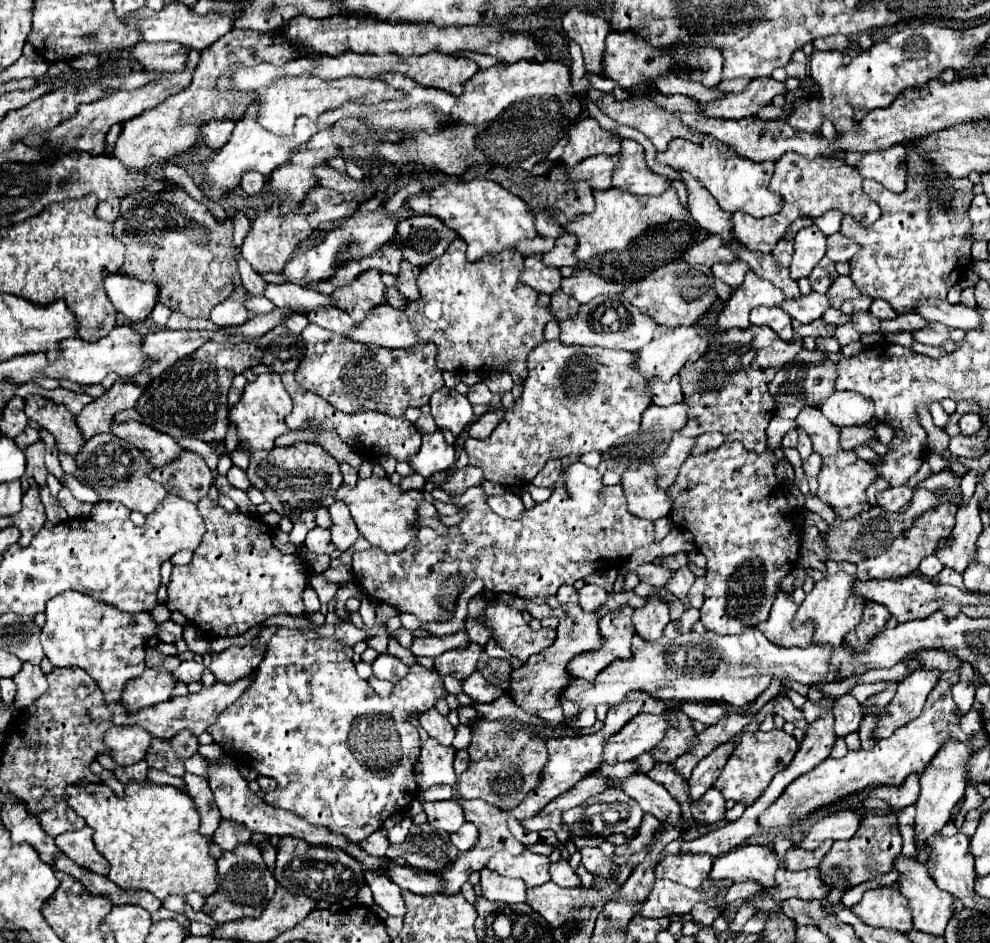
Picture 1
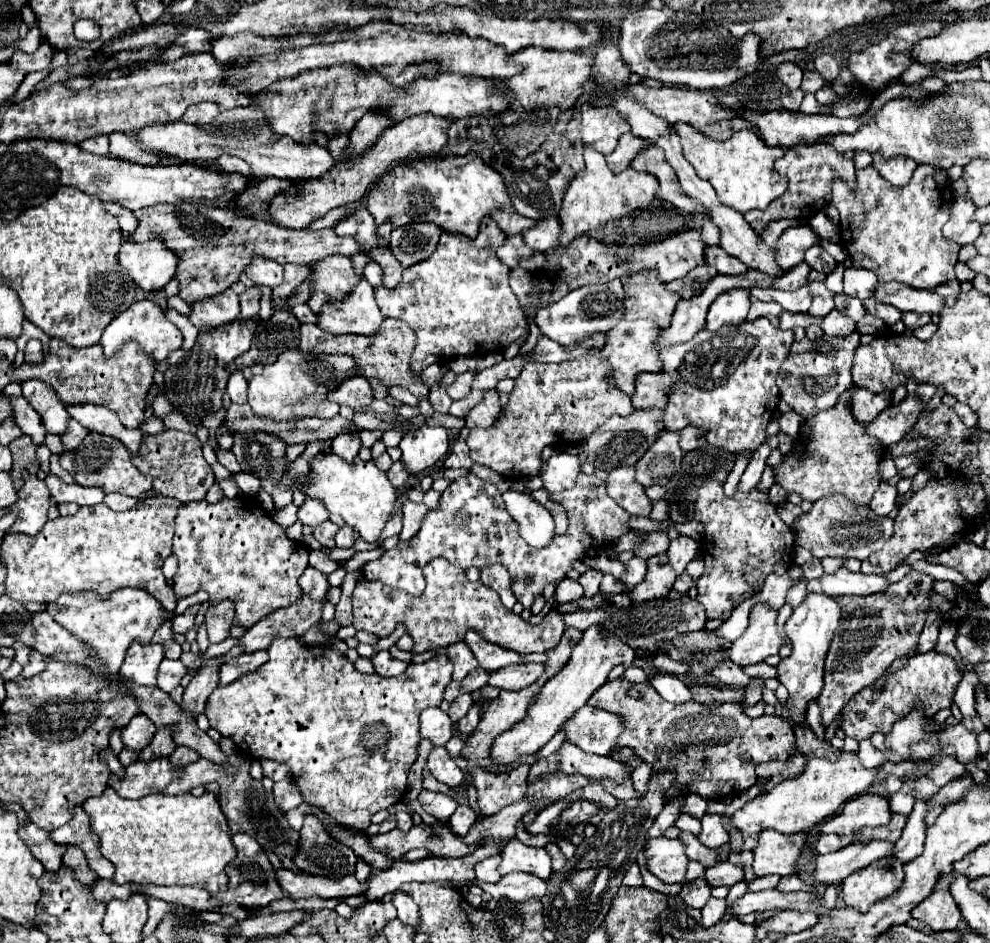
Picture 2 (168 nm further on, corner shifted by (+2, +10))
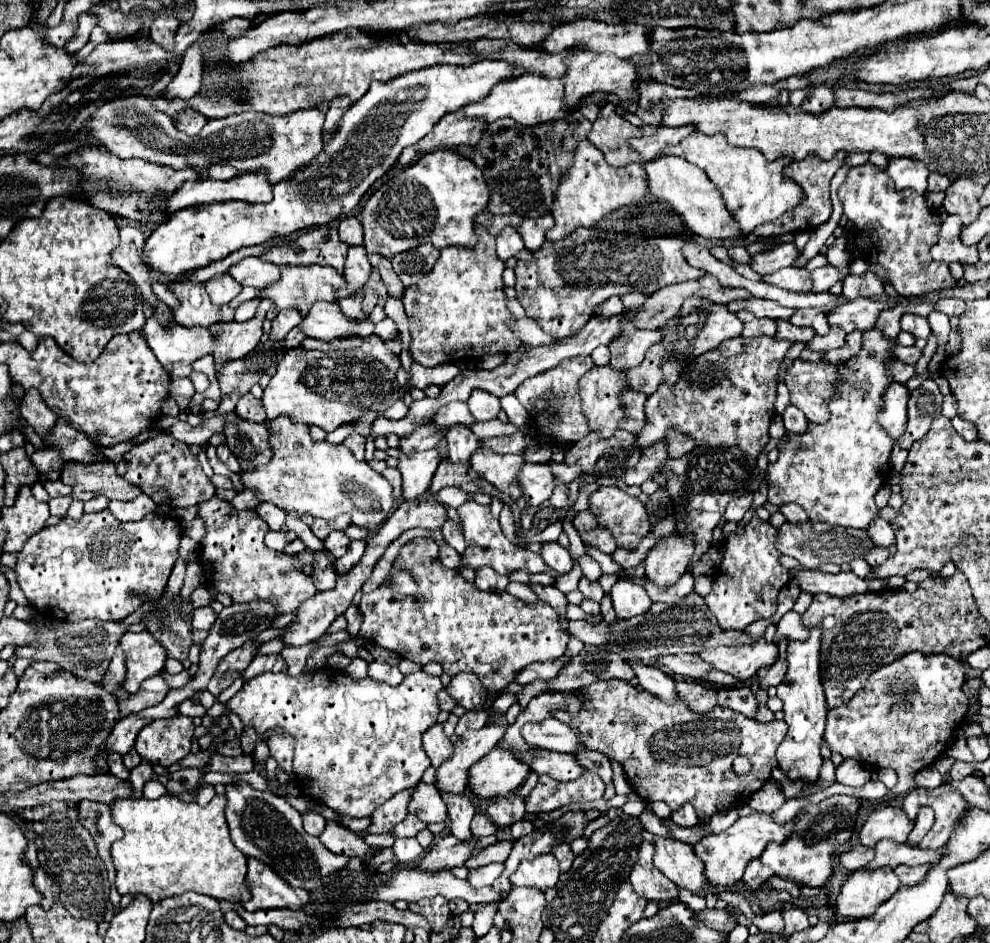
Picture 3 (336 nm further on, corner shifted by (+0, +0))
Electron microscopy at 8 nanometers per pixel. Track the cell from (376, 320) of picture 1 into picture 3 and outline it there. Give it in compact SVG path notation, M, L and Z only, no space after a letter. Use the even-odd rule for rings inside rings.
M317 301L313 303L309 315L301 321L299 329L311 337L311 339L339 339L347 333L355 333L359 337L369 337L373 333L373 323L369 319L365 321L353 321L343 315L339 305L329 301Z

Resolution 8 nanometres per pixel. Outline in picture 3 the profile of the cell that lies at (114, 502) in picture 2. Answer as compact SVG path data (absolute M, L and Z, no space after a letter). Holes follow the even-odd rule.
M139 495L131 501L111 501L109 503L109 511L119 519L119 521L137 521L137 519L143 519L147 513L155 511L155 503L147 497L147 495Z

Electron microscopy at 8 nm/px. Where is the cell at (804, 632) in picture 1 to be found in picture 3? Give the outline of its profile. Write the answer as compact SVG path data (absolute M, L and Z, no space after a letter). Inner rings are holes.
M759 639L757 645L715 647L703 649L697 655L713 669L729 673L739 681L747 681L755 677L761 667L773 665L773 661L777 659L777 647L773 643L765 643L765 639Z

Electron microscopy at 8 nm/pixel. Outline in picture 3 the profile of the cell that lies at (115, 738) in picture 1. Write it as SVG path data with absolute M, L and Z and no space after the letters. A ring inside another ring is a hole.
M185 715L157 719L139 731L135 749L145 761L171 767L189 755L193 729L193 719Z

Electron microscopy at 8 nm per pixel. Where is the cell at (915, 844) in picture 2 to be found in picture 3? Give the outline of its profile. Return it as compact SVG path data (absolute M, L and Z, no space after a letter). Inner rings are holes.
M899 865L893 869L895 875L899 877L899 881L905 885L905 887L911 887L915 883L921 883L925 879L925 875L929 873L929 867L925 865L917 865L917 867L907 867L907 865Z

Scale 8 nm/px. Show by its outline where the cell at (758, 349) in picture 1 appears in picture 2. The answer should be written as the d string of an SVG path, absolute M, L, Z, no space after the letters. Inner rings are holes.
M759 317L739 325L723 325L717 331L701 329L691 341L661 349L663 371L673 377L671 397L663 417L665 429L681 431L687 425L695 425L707 429L707 441L715 447L723 447L727 451L755 451L761 441L765 441L767 423L777 411L779 389L775 379L781 363L789 355L791 343L793 331L777 329L769 323L767 317Z

